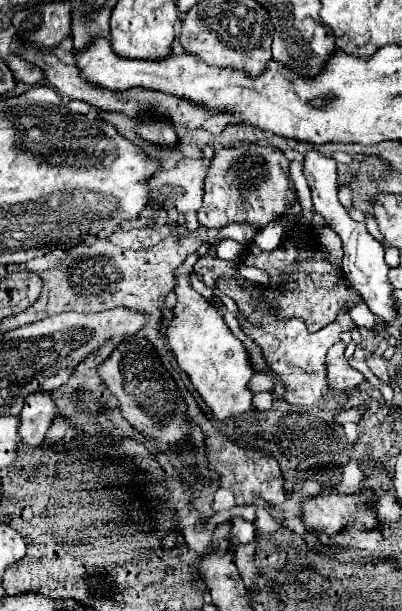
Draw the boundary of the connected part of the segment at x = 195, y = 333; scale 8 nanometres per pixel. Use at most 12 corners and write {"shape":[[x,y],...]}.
{"shape":[[176,269],[166,339],[218,421],[254,411],[248,351]]}

